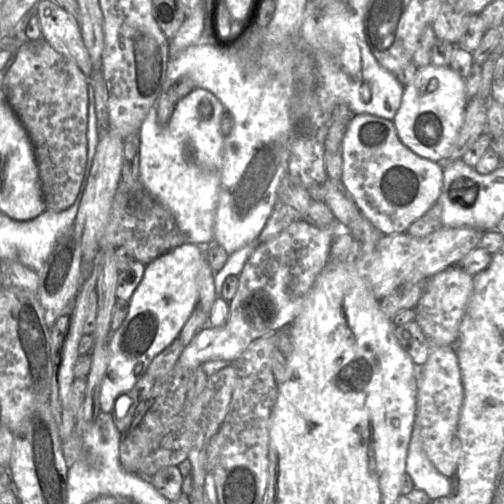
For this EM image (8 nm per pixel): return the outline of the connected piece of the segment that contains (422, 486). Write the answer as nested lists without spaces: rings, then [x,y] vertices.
[[[416,418],[407,451],[406,473],[412,478],[414,489],[424,491],[431,500],[450,497],[450,479],[434,467],[425,453]]]

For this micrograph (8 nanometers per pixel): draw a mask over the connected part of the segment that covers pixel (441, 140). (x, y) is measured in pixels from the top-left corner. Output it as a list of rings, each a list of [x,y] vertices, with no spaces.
[[[417,67],[414,78],[404,87],[400,107],[392,120],[399,139],[416,155],[444,162],[457,141],[468,100],[465,79],[450,67]]]

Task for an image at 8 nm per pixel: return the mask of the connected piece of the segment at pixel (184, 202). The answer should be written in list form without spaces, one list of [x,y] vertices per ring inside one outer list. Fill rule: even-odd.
[[[194,88],[176,103],[166,125],[159,124],[156,107],[152,107],[139,129],[139,181],[172,212],[179,229],[186,237],[186,242],[201,247],[206,247],[214,240],[214,222],[221,183],[225,140],[220,130],[220,121],[225,111],[225,107],[213,93],[203,88]]]

